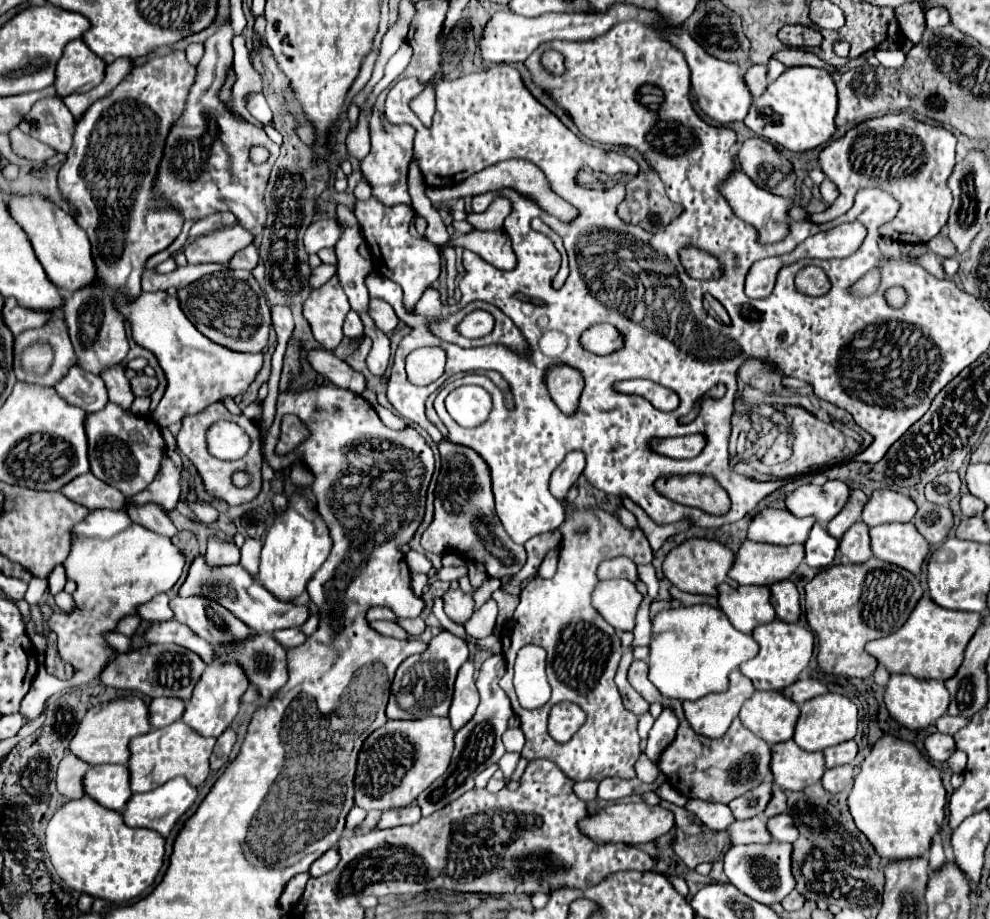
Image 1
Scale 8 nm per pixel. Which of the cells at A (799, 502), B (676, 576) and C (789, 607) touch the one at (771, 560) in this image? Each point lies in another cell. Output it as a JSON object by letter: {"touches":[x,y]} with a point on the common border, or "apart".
{"A":"apart","B":{"touches":[729,571]},"C":{"touches":[778,580]}}

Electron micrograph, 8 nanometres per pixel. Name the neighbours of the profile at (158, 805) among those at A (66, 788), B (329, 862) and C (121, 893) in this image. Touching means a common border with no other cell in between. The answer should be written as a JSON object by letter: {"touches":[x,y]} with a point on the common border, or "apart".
{"A":"apart","B":"apart","C":{"touches":[140,827]}}

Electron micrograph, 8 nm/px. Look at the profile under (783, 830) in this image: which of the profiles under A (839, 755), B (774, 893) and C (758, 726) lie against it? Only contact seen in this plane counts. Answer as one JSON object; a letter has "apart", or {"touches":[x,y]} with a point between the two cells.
{"A":"apart","B":{"touches":[783,841]},"C":"apart"}

